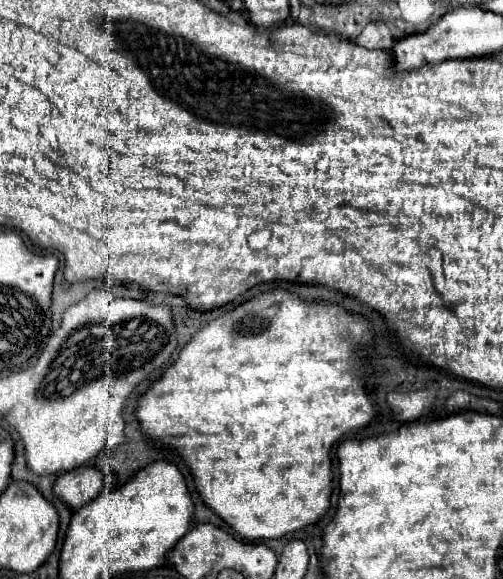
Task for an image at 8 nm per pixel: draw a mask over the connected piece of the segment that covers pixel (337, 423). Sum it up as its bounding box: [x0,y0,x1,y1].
[136,289,376,541]

